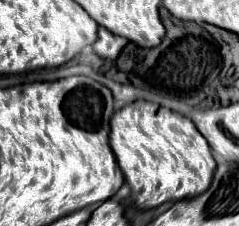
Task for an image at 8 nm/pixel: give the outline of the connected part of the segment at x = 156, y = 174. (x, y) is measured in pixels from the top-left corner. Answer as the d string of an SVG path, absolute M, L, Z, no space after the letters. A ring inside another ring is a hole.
M135 101L119 109L111 119L111 149L117 157L117 165L121 167L125 181L131 187L131 199L139 209L153 209L167 201L179 201L187 197L201 195L209 189L215 173L215 159L205 137L195 129L193 121L149 101Z

